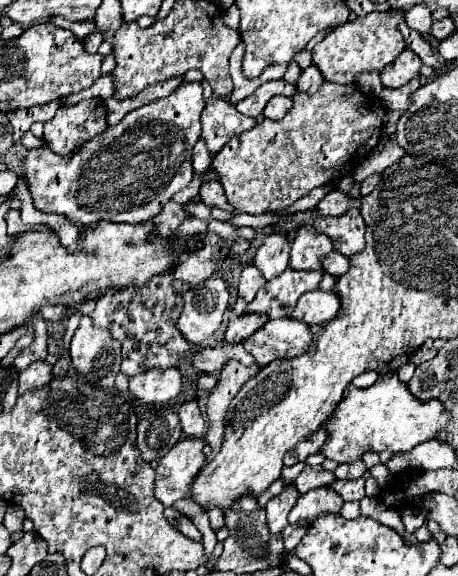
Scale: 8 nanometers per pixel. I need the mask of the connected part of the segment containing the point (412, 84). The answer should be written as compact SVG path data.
M416 77L416 79L408 81L404 87L398 87L398 89L384 87L382 93L380 93L380 101L388 111L404 111L410 105L410 93L414 93L420 85L422 85L422 81Z

